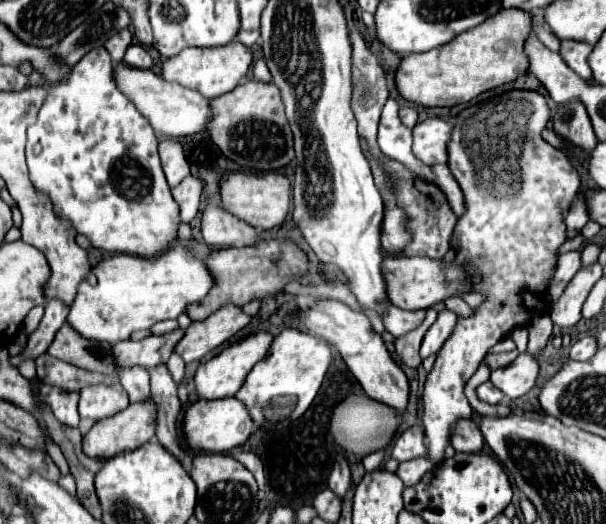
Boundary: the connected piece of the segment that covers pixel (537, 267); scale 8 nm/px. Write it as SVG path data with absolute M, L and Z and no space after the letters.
M511 90L501 96L493 96L481 104L465 108L457 116L453 138L449 142L449 170L463 188L467 212L459 218L453 244L457 250L457 262L467 264L475 292L487 296L485 304L475 308L471 318L459 318L455 332L439 350L433 370L427 376L423 390L423 428L427 438L427 458L437 466L445 460L445 448L451 444L453 428L459 420L471 420L473 408L469 406L463 388L465 382L477 372L485 354L517 326L525 326L537 312L543 312L543 296L537 292L539 284L549 278L555 264L555 250L565 242L565 224L559 206L569 208L577 198L581 180L567 156L549 146L541 138L541 130L549 122L547 100L529 90Z

